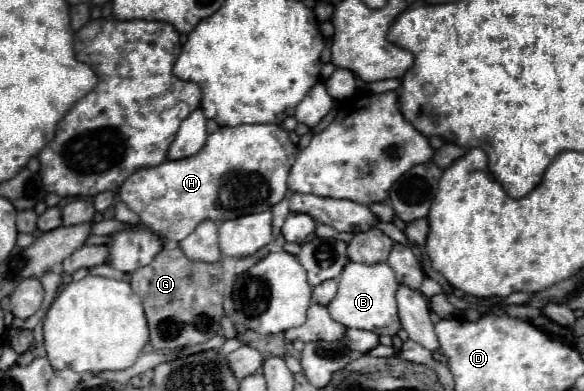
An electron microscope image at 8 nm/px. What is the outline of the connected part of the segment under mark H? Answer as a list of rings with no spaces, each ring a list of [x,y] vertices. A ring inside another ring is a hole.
[[[277,124],[219,128],[203,150],[183,160],[165,160],[153,168],[139,168],[119,188],[121,200],[141,216],[143,226],[167,240],[181,242],[203,220],[231,220],[265,212],[287,194],[287,176],[297,146]]]

